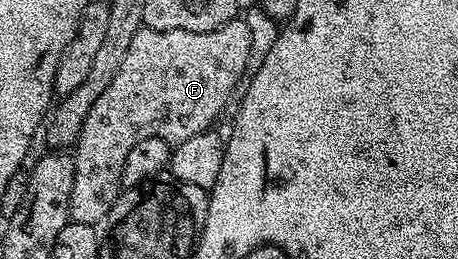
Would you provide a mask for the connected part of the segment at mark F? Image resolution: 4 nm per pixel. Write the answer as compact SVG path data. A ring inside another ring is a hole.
M235 19L224 23L219 29L203 33L184 30L158 31L145 27L136 31L132 44L128 46L128 52L120 62L120 71L116 71L112 83L104 87L100 99L92 103L92 111L88 111L84 127L73 146L74 178L70 192L70 221L95 227L105 222L120 192L124 159L128 159L128 151L132 151L132 147L136 147L140 139L159 137L177 143L192 139L192 135L197 133L207 132L213 126L210 124L225 111L234 88L243 84L251 51L252 31L248 31L245 19Z

